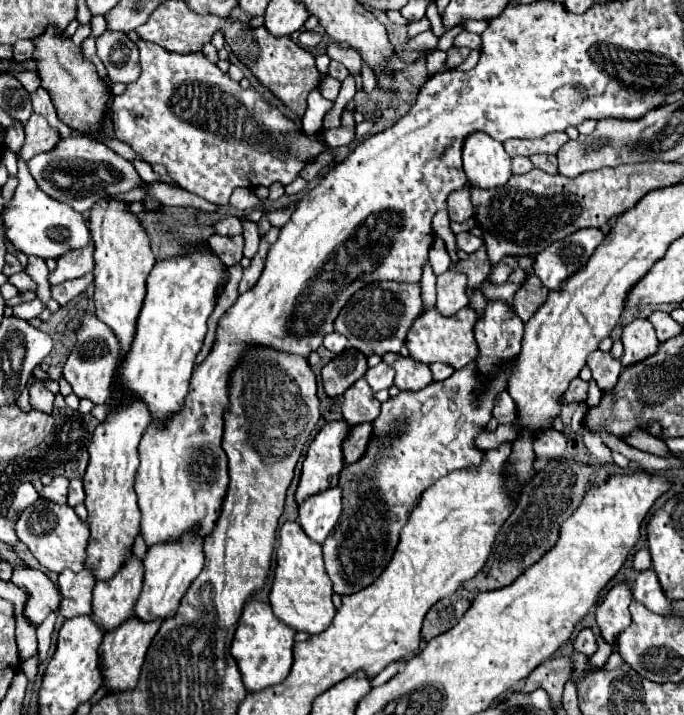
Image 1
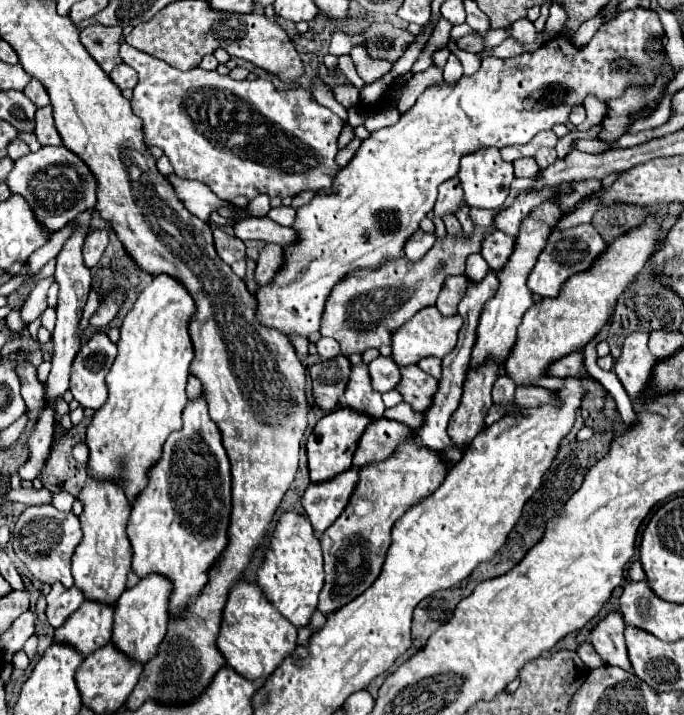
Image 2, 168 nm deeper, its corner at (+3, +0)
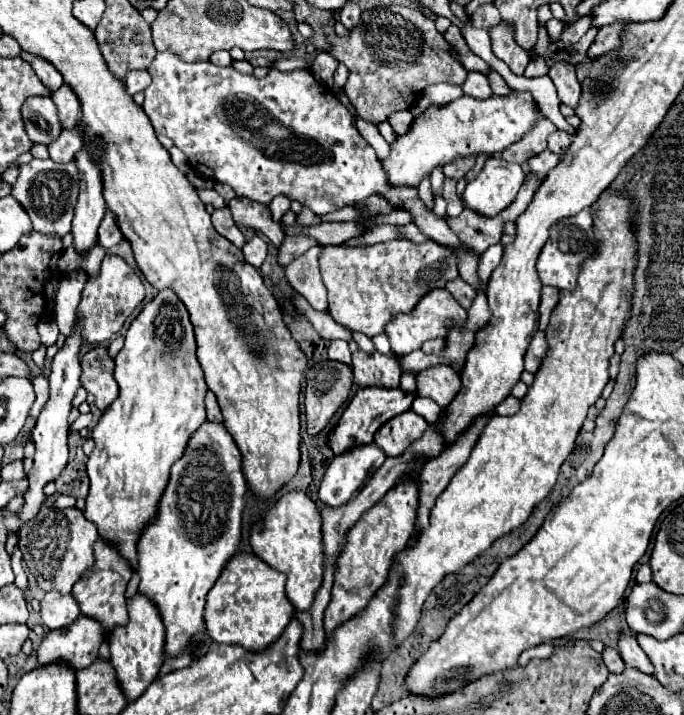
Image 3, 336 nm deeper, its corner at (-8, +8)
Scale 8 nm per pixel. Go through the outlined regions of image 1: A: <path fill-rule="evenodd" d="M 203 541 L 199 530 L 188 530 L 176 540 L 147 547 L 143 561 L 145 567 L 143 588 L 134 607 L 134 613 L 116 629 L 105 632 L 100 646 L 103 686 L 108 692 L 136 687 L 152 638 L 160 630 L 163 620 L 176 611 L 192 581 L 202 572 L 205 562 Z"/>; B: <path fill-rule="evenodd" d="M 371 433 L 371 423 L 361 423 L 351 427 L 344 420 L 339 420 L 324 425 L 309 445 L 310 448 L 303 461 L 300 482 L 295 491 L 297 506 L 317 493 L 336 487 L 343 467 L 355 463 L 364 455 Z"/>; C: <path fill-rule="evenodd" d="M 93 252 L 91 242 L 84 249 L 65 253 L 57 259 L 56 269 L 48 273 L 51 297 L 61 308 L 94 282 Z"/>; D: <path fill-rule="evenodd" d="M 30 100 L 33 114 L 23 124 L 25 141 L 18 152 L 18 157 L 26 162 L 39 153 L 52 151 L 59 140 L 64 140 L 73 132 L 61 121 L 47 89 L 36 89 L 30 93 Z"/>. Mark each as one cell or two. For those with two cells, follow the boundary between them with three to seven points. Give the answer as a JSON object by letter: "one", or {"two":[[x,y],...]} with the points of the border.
{"A":{"two":[[133,614],[144,620],[159,617],[163,619]]},"B":{"two":[[350,426],[341,442],[344,465]]},"C":{"two":[[92,272],[64,280],[51,287]]},"D":{"two":[[33,114],[41,115],[58,134],[59,139]]}}

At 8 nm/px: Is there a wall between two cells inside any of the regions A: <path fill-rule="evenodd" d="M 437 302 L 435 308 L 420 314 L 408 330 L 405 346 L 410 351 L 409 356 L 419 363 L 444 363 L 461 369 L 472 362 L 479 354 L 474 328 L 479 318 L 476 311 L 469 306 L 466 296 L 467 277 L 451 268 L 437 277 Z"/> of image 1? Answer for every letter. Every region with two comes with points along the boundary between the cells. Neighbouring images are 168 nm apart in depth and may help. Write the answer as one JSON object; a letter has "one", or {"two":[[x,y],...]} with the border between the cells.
{"A":{"two":[[468,306],[463,306],[448,316],[434,308]]}}

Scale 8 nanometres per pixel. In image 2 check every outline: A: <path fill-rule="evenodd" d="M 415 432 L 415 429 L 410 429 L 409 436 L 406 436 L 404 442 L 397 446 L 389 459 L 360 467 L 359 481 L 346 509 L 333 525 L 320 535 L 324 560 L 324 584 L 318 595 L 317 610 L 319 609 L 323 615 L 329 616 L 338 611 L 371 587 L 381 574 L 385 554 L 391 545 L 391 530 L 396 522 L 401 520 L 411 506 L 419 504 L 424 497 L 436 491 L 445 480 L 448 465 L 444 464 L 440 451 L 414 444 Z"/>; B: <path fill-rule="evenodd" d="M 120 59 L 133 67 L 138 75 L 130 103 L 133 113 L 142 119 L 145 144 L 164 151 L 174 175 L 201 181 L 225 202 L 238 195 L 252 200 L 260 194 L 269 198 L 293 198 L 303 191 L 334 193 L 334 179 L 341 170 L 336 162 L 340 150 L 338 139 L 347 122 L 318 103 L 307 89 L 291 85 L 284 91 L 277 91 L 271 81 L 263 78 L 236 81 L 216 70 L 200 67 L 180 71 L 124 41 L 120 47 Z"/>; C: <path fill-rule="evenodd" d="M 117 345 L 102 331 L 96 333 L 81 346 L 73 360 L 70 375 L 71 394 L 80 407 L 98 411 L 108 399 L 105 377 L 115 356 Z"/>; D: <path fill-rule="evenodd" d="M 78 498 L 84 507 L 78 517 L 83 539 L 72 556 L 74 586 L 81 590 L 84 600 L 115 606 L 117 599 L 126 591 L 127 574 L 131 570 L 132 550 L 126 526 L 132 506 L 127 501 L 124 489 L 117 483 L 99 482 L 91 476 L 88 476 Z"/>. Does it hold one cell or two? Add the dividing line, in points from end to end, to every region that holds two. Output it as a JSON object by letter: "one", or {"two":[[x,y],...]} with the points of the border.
{"A":"one","B":"one","C":"one","D":"one"}

